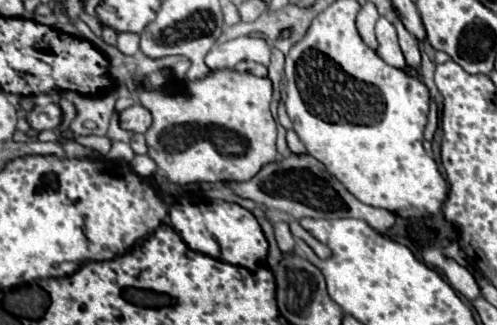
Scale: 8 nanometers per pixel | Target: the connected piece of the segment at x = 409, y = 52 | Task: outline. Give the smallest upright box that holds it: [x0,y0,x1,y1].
[394,18,420,68]

